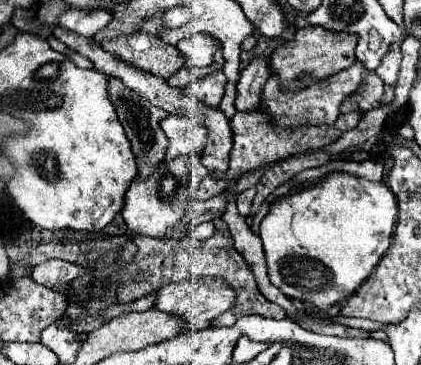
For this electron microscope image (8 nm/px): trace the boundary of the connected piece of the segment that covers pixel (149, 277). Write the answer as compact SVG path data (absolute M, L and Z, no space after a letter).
M219 231L207 239L207 241L199 241L195 237L185 237L183 241L175 241L175 239L165 239L165 241L157 241L151 237L137 237L137 253L135 257L119 267L119 289L117 289L117 303L129 303L135 301L139 297L145 297L149 293L155 293L157 289L161 289L163 285L169 283L179 283L185 279L203 279L203 277L217 277L223 279L225 283L229 283L229 287L237 293L237 305L225 313L221 313L215 321L213 327L223 327L223 325L235 325L235 321L249 313L257 313L263 317L271 317L271 319L285 319L287 313L285 309L281 309L279 305L271 303L257 287L255 275L251 271L251 267L247 265L247 261L237 253L237 249L233 247L229 237L223 237Z

